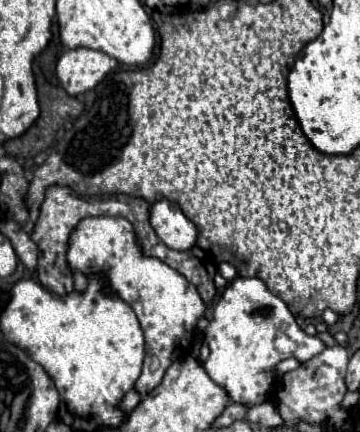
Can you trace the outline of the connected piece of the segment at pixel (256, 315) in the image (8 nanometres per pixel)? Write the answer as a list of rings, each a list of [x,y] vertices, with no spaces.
[[[235,277],[227,285],[221,301],[215,305],[205,337],[211,353],[203,365],[209,377],[217,385],[225,387],[231,401],[245,403],[249,407],[267,401],[269,387],[275,383],[275,375],[271,371],[281,359],[295,357],[305,363],[325,349],[325,343],[319,337],[309,337],[297,325],[287,305],[257,277]]]

